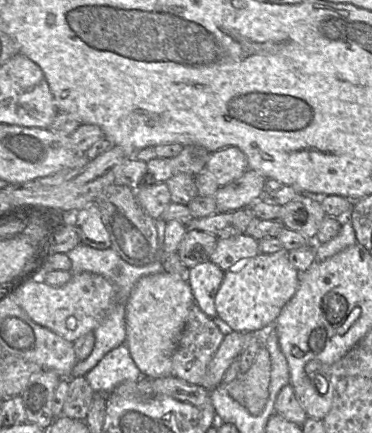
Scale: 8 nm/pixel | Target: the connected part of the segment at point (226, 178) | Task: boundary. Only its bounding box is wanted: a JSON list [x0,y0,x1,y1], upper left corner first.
[206,146,249,187]

